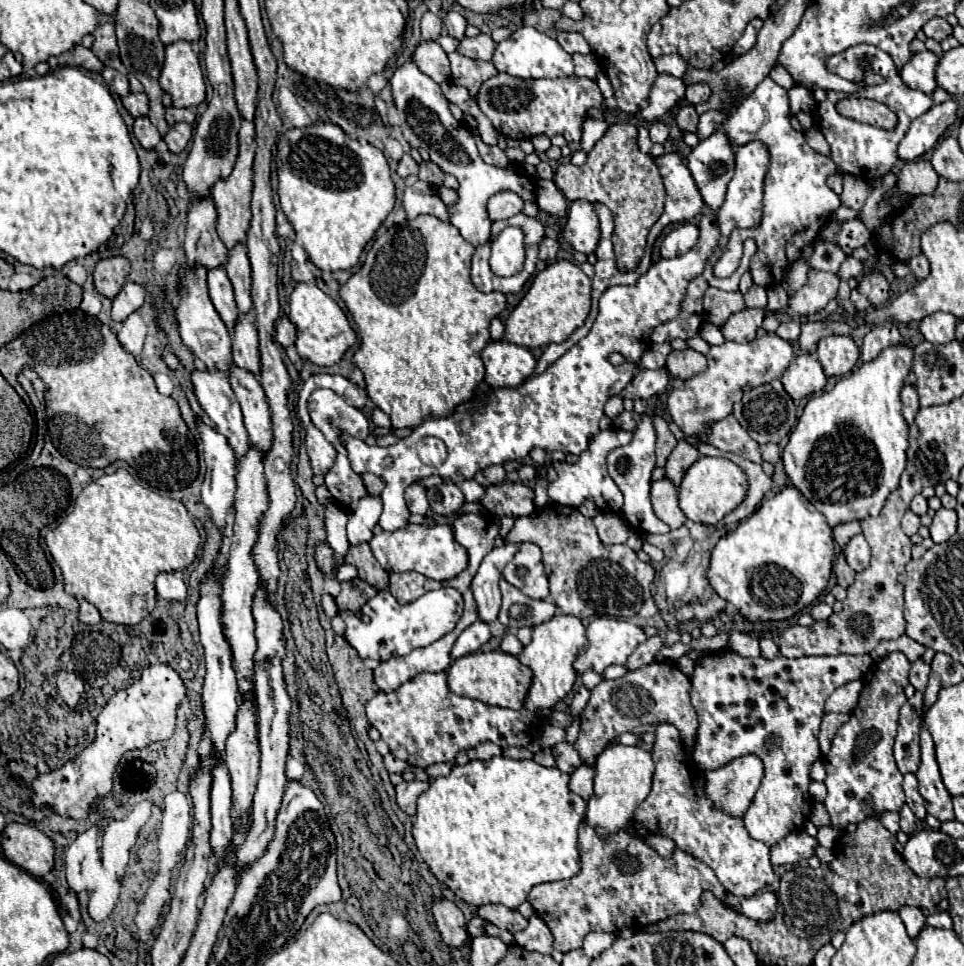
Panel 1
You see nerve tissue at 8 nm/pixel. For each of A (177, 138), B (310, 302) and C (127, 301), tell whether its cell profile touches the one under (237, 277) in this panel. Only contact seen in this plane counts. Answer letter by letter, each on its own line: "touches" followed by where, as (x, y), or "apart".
A: apart
B: apart
C: apart

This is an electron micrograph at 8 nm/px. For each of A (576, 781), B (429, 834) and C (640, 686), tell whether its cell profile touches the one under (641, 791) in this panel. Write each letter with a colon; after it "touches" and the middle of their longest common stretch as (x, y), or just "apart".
A: touches (593, 785)
B: touches (585, 810)
C: touches (600, 754)

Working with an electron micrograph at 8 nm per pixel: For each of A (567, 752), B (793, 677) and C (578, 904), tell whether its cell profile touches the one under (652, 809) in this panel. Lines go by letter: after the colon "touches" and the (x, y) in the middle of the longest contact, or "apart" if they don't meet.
A: apart
B: touches (752, 836)
C: touches (706, 864)

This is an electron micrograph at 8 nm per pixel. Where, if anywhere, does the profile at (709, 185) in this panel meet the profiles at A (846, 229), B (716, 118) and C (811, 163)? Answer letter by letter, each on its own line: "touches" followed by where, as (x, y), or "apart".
A: apart
B: touches (710, 135)
C: touches (726, 138)

